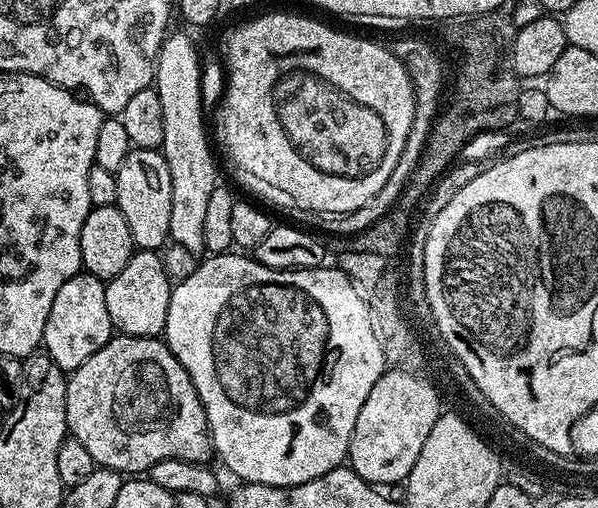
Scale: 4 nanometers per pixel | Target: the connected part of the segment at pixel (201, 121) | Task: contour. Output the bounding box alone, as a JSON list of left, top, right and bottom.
[155,32,219,252]

